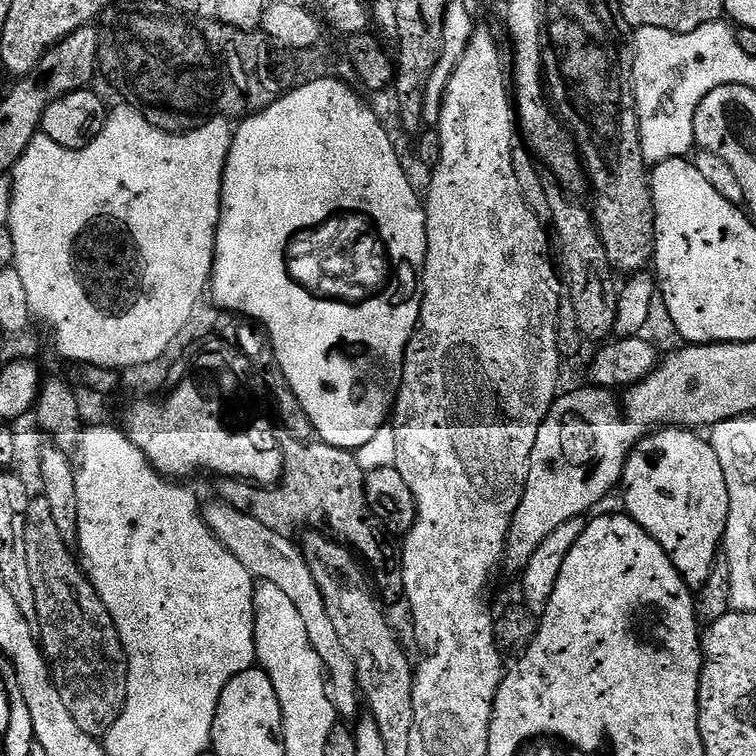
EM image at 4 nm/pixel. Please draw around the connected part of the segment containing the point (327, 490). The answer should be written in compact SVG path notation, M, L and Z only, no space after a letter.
M289 434L283 437L282 447L284 474L278 486L271 490L261 490L246 480L220 478L215 481L216 492L220 495L217 497L238 510L238 514L250 514L262 522L262 526L281 532L286 537L291 537L292 532L300 534L305 530L319 529L321 516L332 527L330 532L335 539L355 550L361 557L364 555L369 566L380 571L376 580L388 588L378 592L379 599L385 605L401 603L404 595L402 560L397 549L395 552L387 540L389 537L384 525L370 510L364 485L366 473L362 466L358 466L355 451L323 442L296 440Z

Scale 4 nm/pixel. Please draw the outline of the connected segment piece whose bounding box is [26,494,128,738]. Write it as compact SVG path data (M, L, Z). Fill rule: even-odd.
M42 494L29 502L26 513L26 547L31 585L34 586L38 617L42 626L39 642L48 660L48 667L52 670L52 683L56 685L58 694L62 698L62 706L70 710L70 718L74 718L74 726L78 726L82 734L102 738L111 730L114 722L118 722L126 706L128 689L128 662L124 658L124 647L114 626L114 618L110 618L110 610L106 610L102 598L98 598L87 571L74 552L72 557L72 552L68 549L71 548L69 541L62 538L58 526L54 523L50 502L46 502Z

